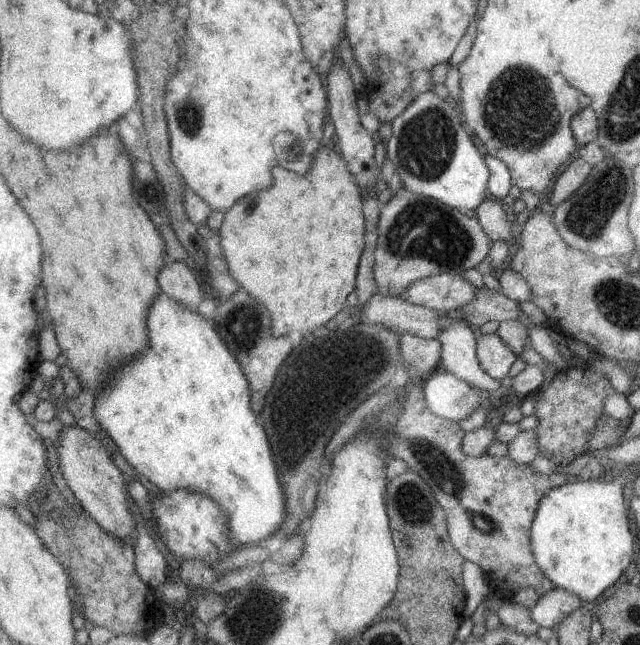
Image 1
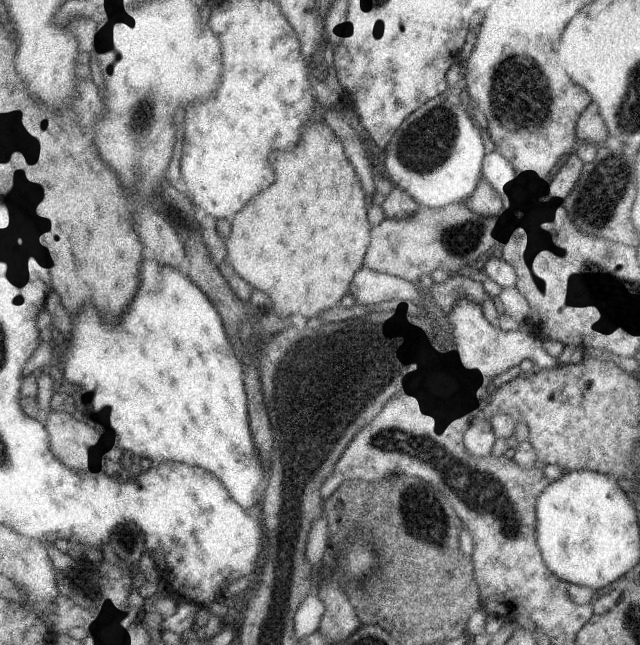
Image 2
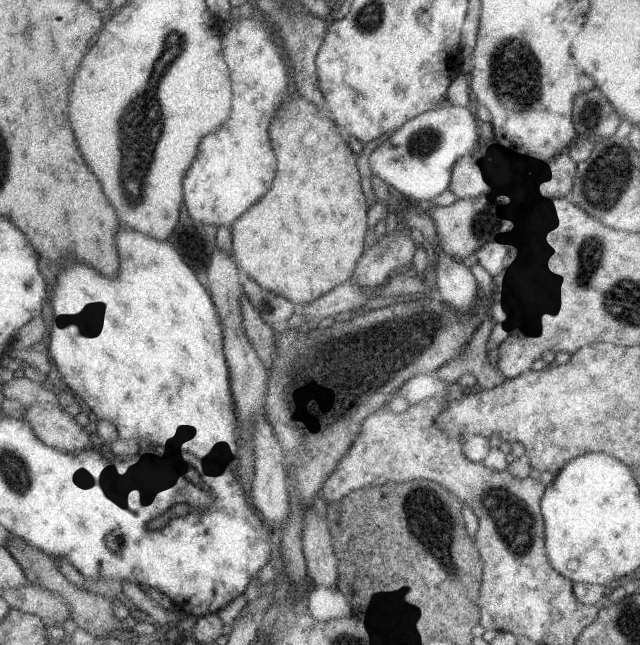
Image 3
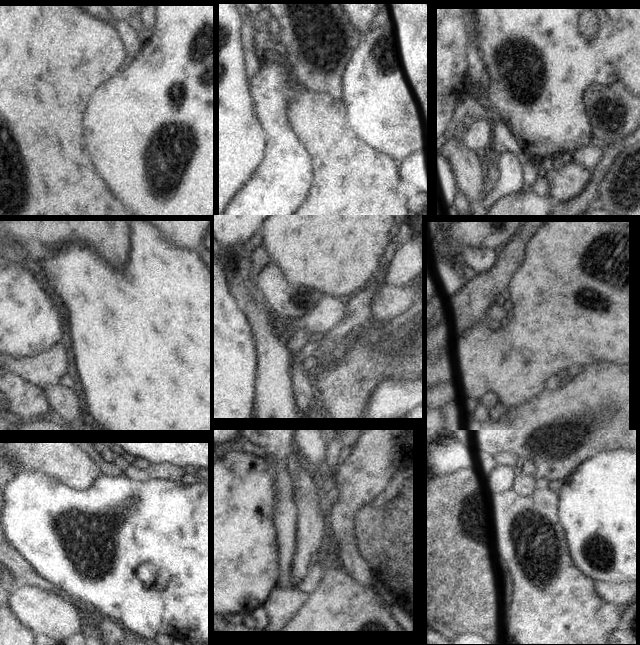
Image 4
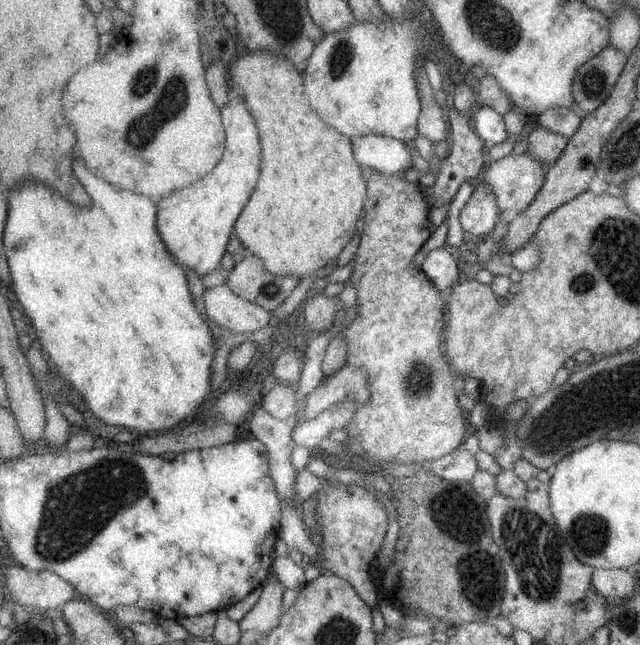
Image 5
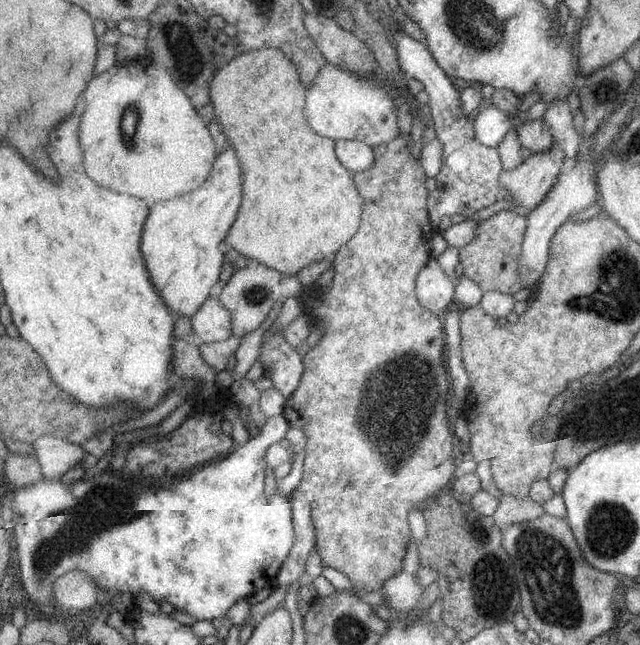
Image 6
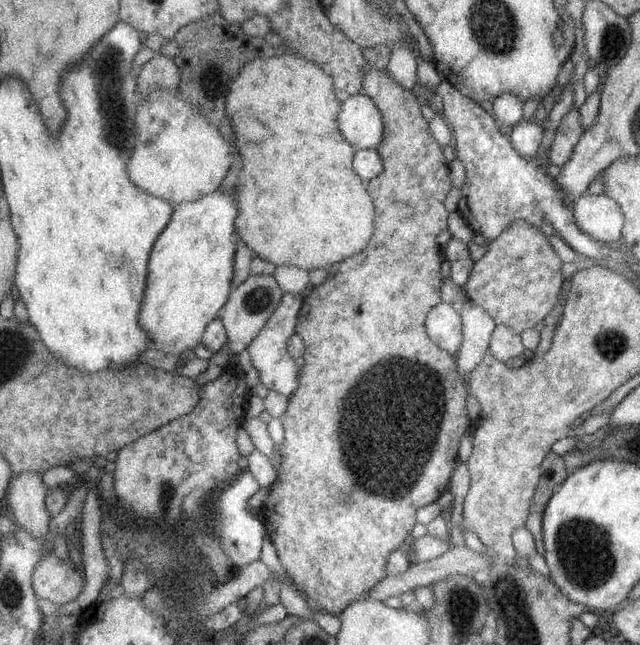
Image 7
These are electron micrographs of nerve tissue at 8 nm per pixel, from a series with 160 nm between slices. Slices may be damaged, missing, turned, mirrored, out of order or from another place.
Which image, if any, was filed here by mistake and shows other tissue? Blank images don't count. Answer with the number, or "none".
none

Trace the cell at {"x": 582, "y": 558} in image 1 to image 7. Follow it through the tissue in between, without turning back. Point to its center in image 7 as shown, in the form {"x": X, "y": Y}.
{"x": 599, "y": 529}

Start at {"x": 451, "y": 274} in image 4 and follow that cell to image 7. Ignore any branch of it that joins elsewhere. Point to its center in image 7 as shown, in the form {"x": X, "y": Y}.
{"x": 445, "y": 323}

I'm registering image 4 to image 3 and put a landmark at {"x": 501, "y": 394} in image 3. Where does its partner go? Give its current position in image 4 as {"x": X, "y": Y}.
{"x": 502, "y": 407}

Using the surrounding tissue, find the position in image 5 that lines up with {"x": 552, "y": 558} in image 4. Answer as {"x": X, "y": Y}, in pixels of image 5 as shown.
{"x": 541, "y": 547}

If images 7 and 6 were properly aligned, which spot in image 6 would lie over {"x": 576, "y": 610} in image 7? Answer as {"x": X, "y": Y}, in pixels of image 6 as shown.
{"x": 610, "y": 573}

